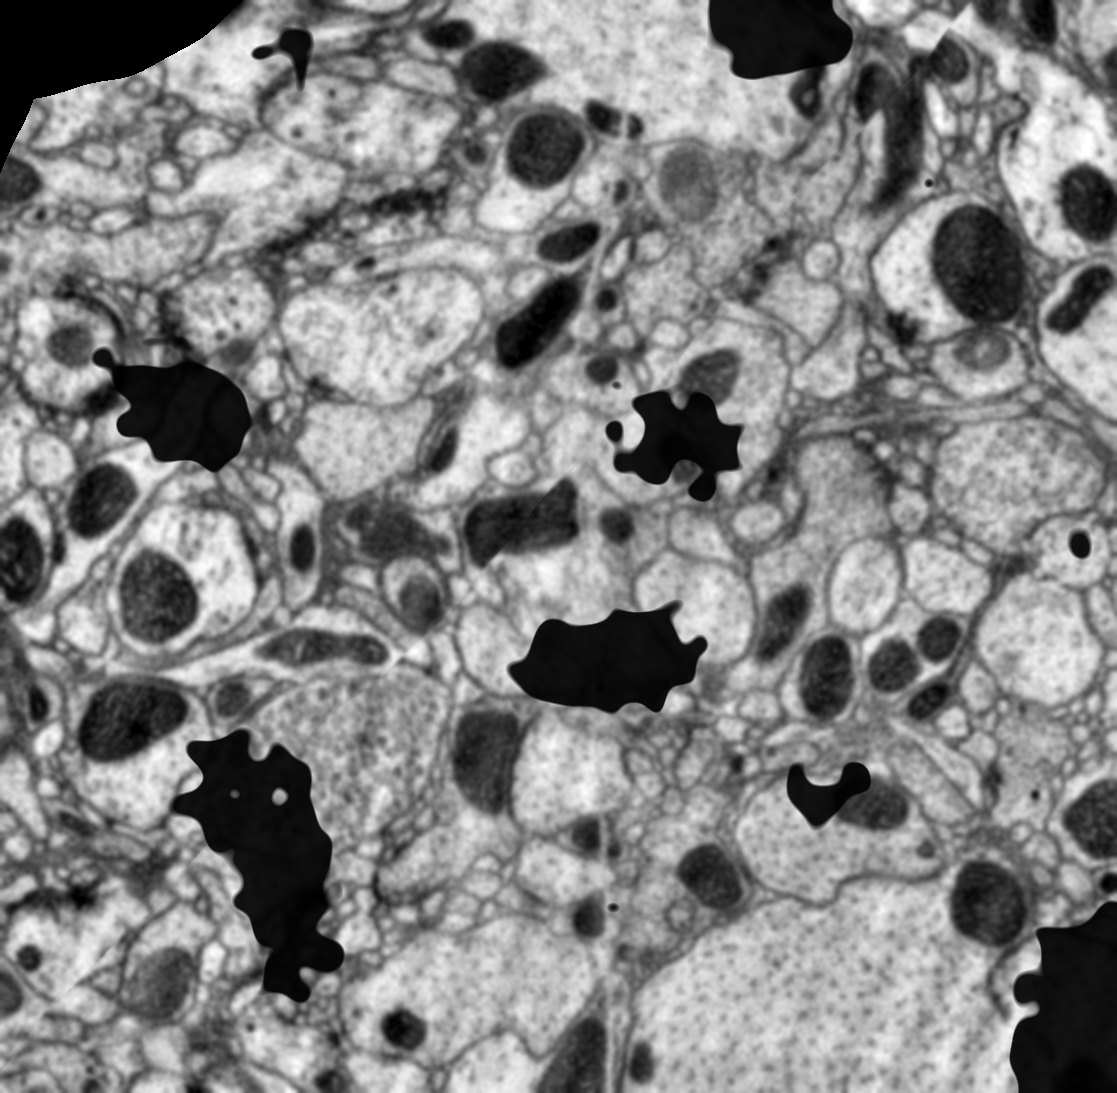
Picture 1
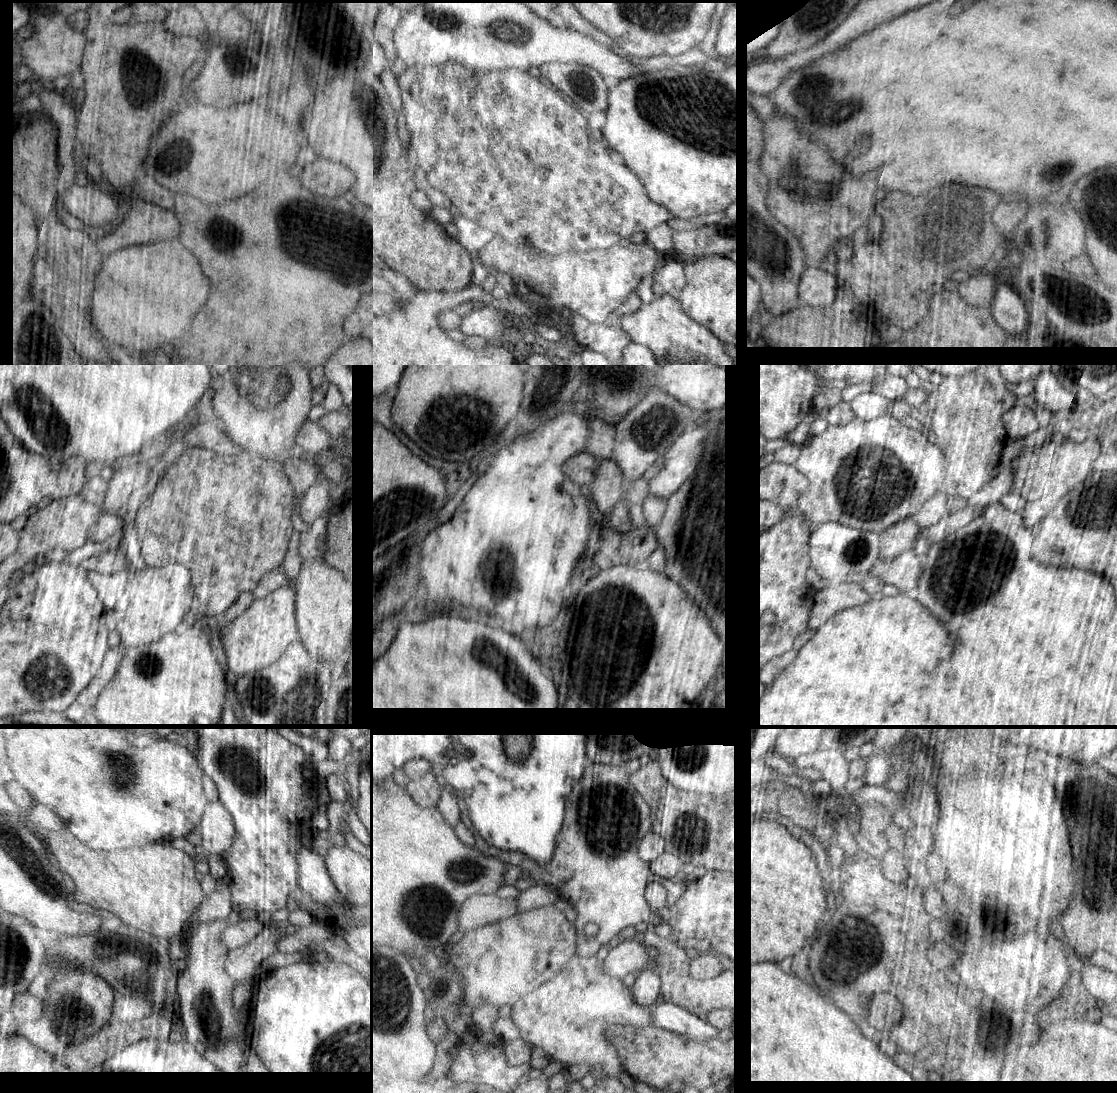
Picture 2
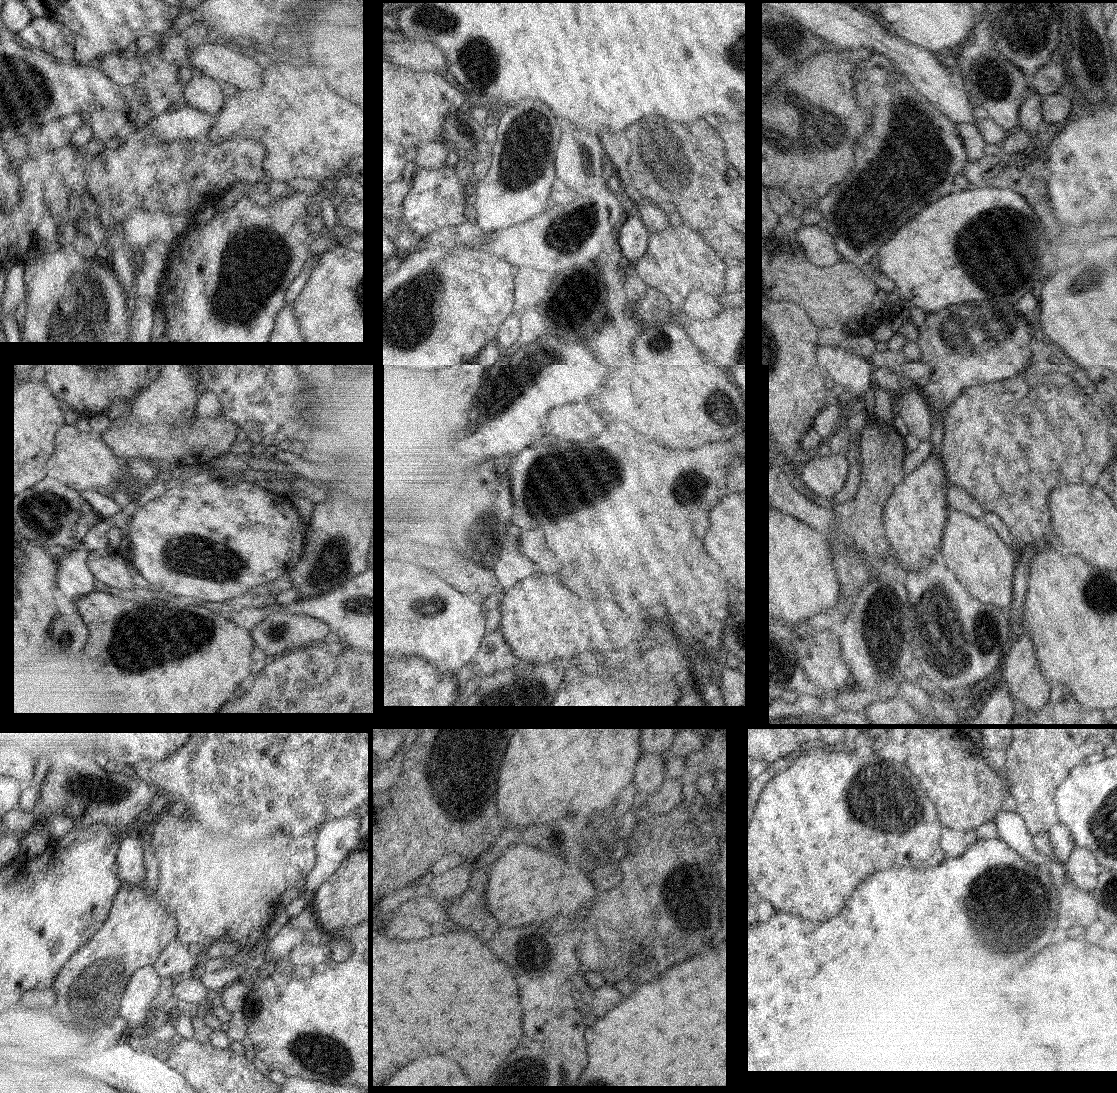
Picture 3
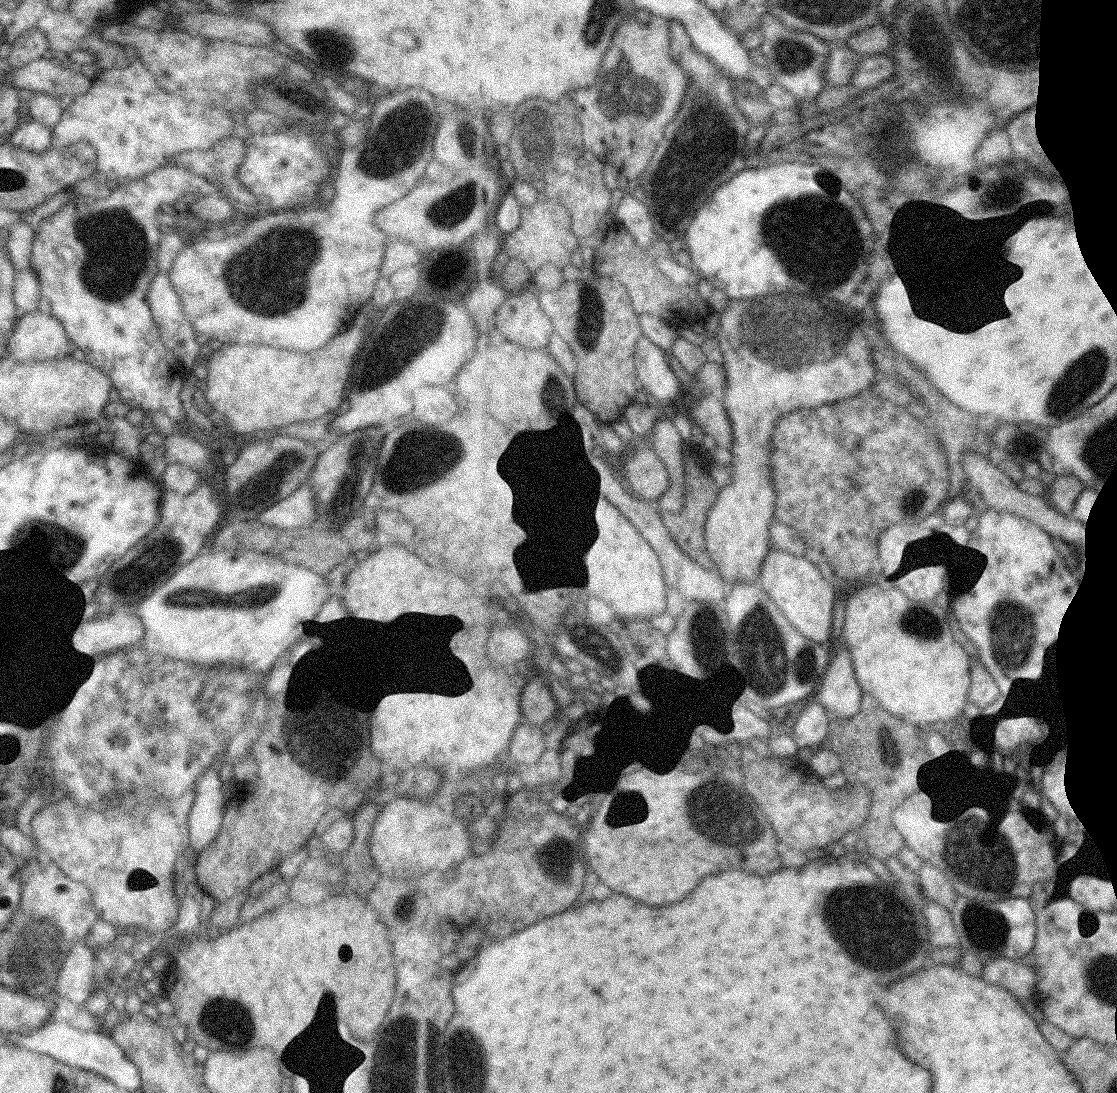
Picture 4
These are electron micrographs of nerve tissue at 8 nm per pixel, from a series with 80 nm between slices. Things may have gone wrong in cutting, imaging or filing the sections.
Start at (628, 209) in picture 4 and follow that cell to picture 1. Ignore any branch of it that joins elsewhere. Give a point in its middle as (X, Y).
(821, 261)

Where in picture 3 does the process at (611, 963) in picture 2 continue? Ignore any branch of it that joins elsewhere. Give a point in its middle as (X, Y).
(213, 61)

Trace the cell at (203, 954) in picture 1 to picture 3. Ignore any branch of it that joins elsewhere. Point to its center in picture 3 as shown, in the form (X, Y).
(141, 989)

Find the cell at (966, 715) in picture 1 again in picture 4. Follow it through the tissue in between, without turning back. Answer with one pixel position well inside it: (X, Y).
(813, 729)

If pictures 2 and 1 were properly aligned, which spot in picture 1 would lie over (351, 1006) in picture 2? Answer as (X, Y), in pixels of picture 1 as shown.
(161, 545)

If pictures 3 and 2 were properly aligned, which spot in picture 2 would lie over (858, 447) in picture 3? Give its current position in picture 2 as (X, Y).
(51, 147)

